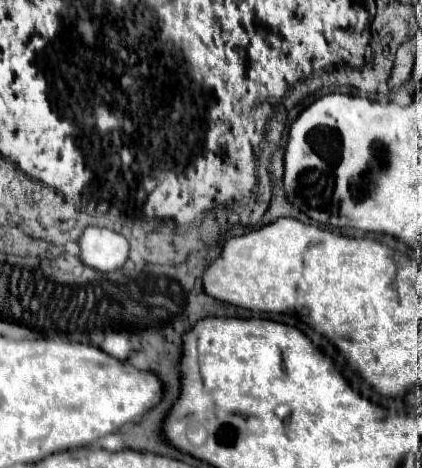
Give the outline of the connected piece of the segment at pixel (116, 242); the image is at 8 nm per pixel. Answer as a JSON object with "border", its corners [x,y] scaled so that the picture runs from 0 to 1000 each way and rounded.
{"border":[[[206,485],[187,511],[192,558],[235,579],[287,575],[306,553],[306,515],[249,485]]]}

